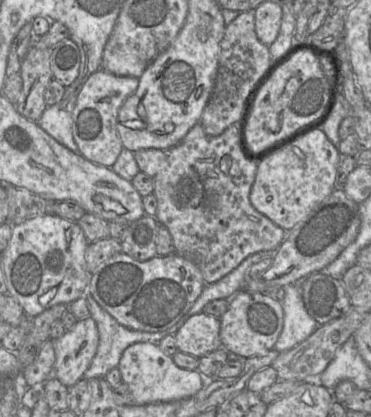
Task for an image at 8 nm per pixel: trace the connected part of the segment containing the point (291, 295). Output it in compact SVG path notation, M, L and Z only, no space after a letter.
M300 282L288 284L283 289L283 328L274 345L274 349L280 353L306 340L319 326L305 308Z

